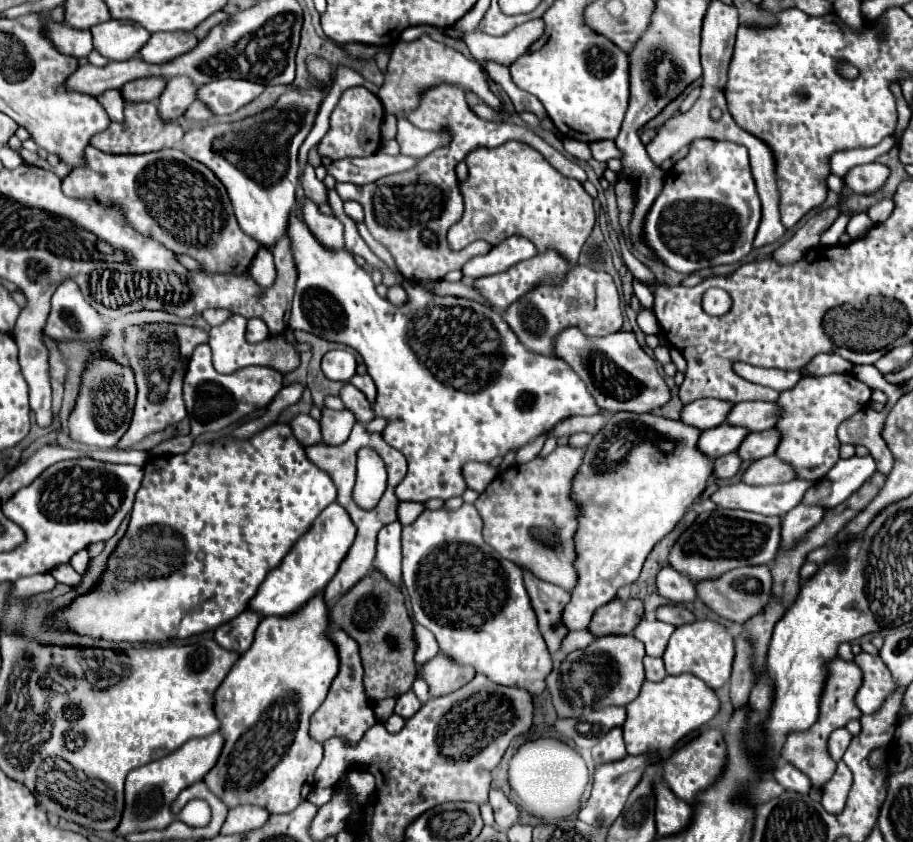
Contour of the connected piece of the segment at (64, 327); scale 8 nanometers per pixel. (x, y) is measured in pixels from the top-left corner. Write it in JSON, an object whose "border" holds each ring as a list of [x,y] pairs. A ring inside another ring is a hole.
{"border":[[[72,279],[62,281],[52,295],[46,335],[50,339],[96,339],[106,335],[100,315],[84,301],[78,285],[72,283]]]}

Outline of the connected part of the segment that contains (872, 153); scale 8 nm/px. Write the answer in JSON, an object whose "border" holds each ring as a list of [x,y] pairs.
{"border":[[[890,135],[890,137],[886,137],[884,141],[880,141],[878,145],[868,147],[868,149],[840,151],[840,153],[832,155],[832,161],[830,161],[832,173],[836,173],[836,175],[846,175],[852,167],[862,165],[862,163],[868,163],[868,161],[874,161],[876,157],[888,153],[888,151],[894,147],[894,143],[896,143],[896,139],[894,139],[894,135]]]}

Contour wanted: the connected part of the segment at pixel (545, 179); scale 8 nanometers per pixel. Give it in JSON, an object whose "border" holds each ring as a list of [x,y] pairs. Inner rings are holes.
{"border":[[[508,141],[496,149],[476,149],[466,157],[466,165],[468,165],[470,175],[460,185],[460,191],[462,191],[464,203],[466,203],[464,215],[448,231],[448,243],[450,243],[452,251],[460,251],[478,239],[484,239],[490,245],[498,245],[512,235],[522,235],[522,237],[530,239],[538,247],[540,253],[544,249],[552,247],[552,249],[560,249],[564,253],[564,257],[568,257],[568,261],[572,261],[572,263],[578,261],[580,249],[582,249],[584,241],[588,239],[588,235],[592,233],[592,227],[596,221],[592,197],[584,191],[580,181],[564,177],[548,161],[544,161],[544,157],[536,149],[532,149],[520,141],[518,143]]]}

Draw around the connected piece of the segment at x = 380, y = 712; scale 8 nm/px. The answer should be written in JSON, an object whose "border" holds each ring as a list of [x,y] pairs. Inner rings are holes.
{"border":[[[384,699],[384,701],[378,701],[376,703],[376,715],[378,715],[378,719],[388,719],[390,715],[392,715],[392,709],[394,709],[394,701],[396,699]]]}

